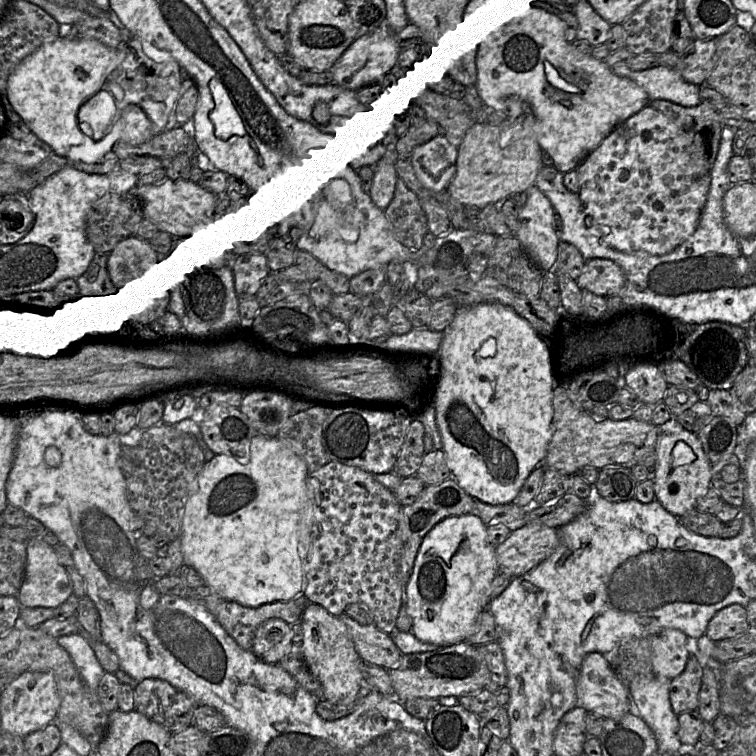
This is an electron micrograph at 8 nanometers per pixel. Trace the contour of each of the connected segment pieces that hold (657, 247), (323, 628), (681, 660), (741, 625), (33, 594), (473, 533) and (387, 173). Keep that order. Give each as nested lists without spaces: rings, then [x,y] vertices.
[[[650,105],[645,106],[638,113],[618,125],[608,137],[581,162],[576,168],[576,171],[579,182],[578,195],[585,206],[586,224],[590,226],[590,233],[616,249],[629,249],[632,247],[653,255],[665,255],[670,253],[695,232],[710,187],[710,168],[708,168],[703,159],[698,156],[694,144],[691,140],[688,140],[679,133],[677,126],[672,121]]]
[[[309,603],[300,619],[303,631],[302,652],[311,674],[320,682],[323,699],[340,704],[351,704],[363,686],[363,660],[339,617],[331,615],[316,603]]]
[[[667,628],[652,639],[652,663],[655,676],[673,679],[685,669],[690,656],[687,635],[681,630]]]
[[[739,604],[719,610],[709,621],[705,635],[713,642],[742,635],[748,628],[746,608]]]
[[[36,537],[29,538],[25,545],[27,554],[25,573],[17,594],[20,605],[54,609],[66,601],[77,604],[79,599],[73,594],[66,568],[59,562],[53,547]]]
[[[475,513],[450,516],[437,523],[423,538],[404,587],[404,604],[412,619],[414,636],[440,647],[466,641],[475,631],[478,615],[488,607],[491,584],[497,573],[495,546],[488,540],[487,525]]]
[[[392,148],[380,149],[368,157],[369,181],[366,190],[371,200],[384,209],[393,197],[396,177]]]

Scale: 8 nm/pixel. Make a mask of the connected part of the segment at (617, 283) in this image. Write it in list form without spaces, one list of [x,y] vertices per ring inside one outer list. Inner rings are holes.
[[[593,258],[586,261],[583,272],[576,281],[581,289],[608,297],[619,294],[625,285],[625,274],[613,260]]]

